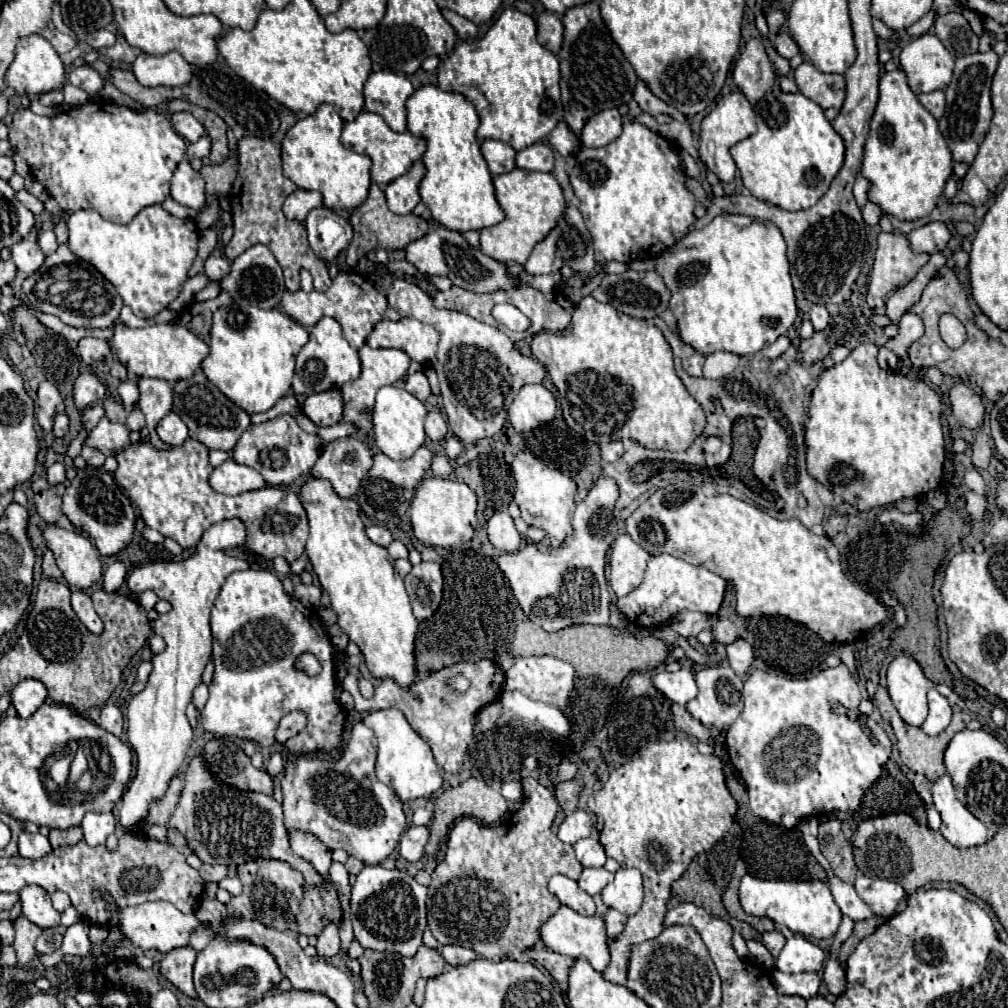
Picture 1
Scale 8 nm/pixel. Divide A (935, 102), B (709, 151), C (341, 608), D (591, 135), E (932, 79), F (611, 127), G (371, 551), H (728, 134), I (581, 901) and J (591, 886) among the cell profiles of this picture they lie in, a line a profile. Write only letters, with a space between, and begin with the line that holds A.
A
B H
C G
D F
E
I
J

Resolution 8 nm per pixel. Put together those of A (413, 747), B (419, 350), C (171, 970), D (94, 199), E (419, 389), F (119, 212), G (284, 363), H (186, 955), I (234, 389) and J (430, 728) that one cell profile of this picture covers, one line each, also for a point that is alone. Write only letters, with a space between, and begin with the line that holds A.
A
B
C H
D F
E
G I
J

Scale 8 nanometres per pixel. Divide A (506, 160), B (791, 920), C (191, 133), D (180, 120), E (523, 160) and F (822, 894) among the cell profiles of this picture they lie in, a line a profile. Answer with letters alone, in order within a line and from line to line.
A
B F
C D
E

